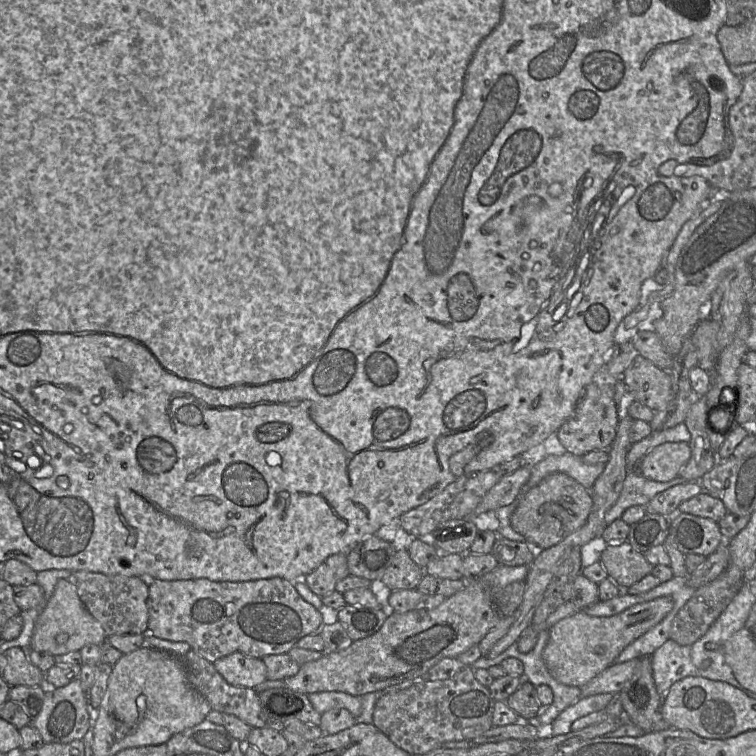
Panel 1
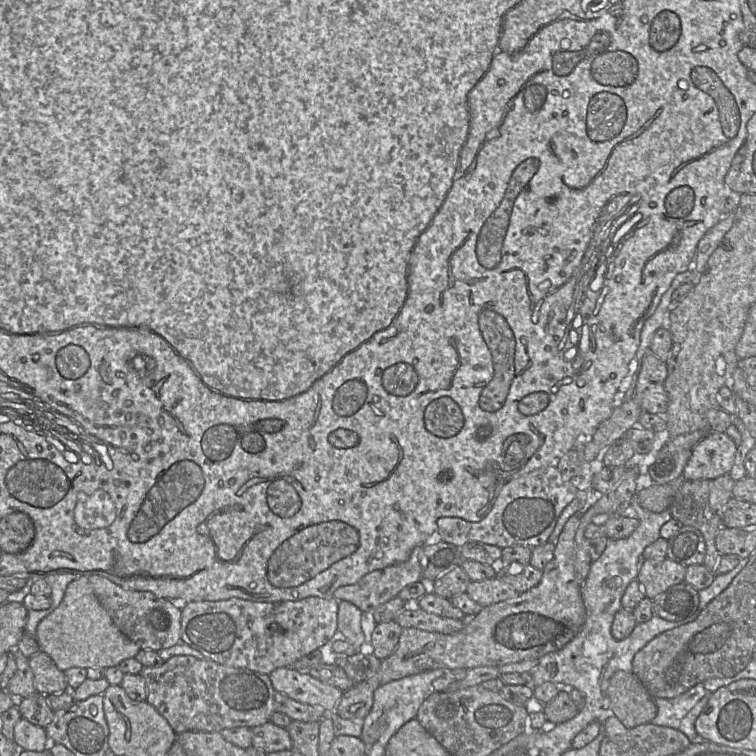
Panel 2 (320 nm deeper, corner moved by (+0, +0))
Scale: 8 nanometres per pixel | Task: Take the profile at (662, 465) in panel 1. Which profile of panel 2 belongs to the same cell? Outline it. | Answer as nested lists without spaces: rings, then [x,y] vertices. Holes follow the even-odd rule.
[[[724,432],[709,433],[692,448],[681,477],[711,481],[729,474],[736,451],[736,443]]]

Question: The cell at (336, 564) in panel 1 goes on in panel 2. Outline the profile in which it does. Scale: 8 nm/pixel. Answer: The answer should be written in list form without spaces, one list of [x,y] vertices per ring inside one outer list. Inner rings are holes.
[[[420,547],[415,548],[405,562],[372,571],[357,583],[338,588],[334,592],[334,598],[351,602],[363,613],[372,612],[378,606],[398,597],[405,586],[421,581],[419,549]]]

